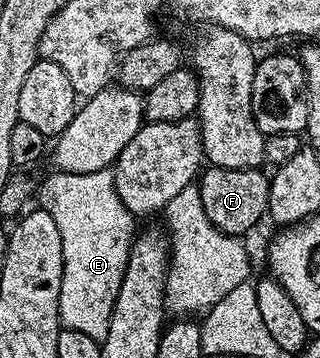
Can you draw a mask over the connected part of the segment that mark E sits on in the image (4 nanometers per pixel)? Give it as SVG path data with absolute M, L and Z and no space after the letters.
M108 168L89 174L54 172L39 191L40 206L48 211L59 227L64 251L64 279L60 289L60 315L62 328L81 331L96 341L104 341L110 330L114 306L129 265L132 242L136 236L136 218L119 203L114 191L113 172Z

